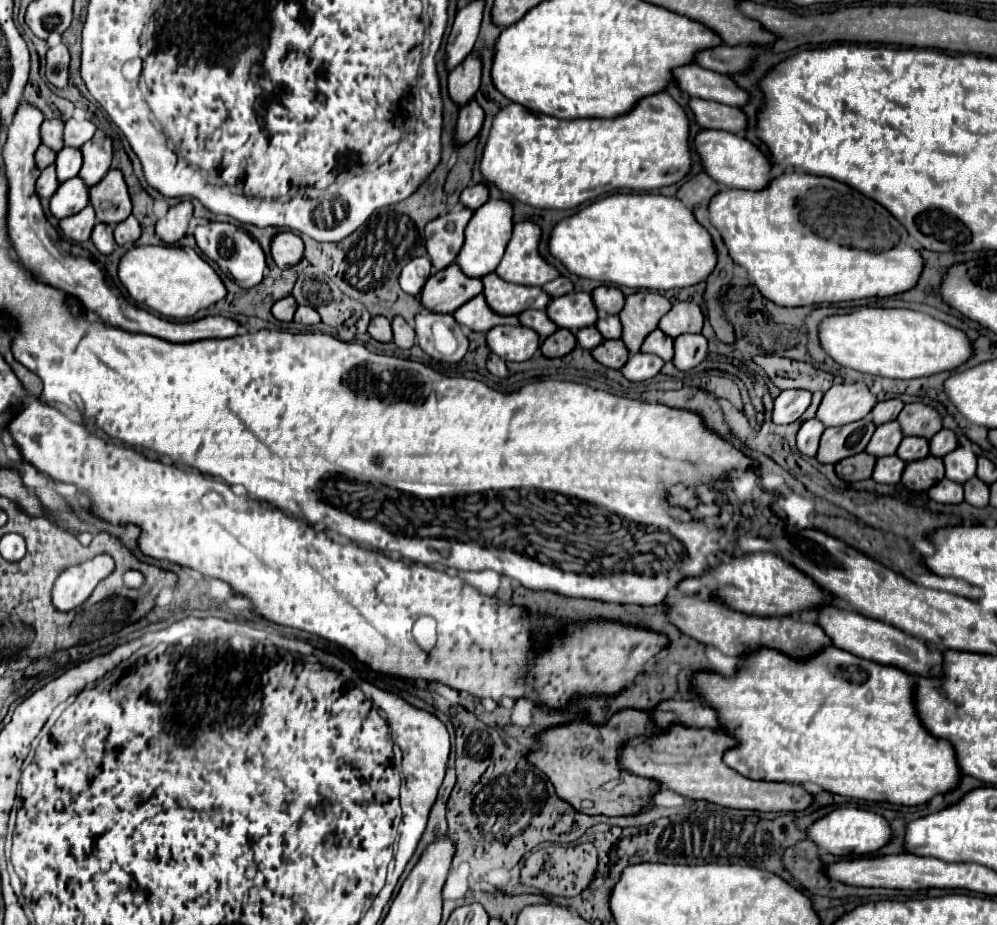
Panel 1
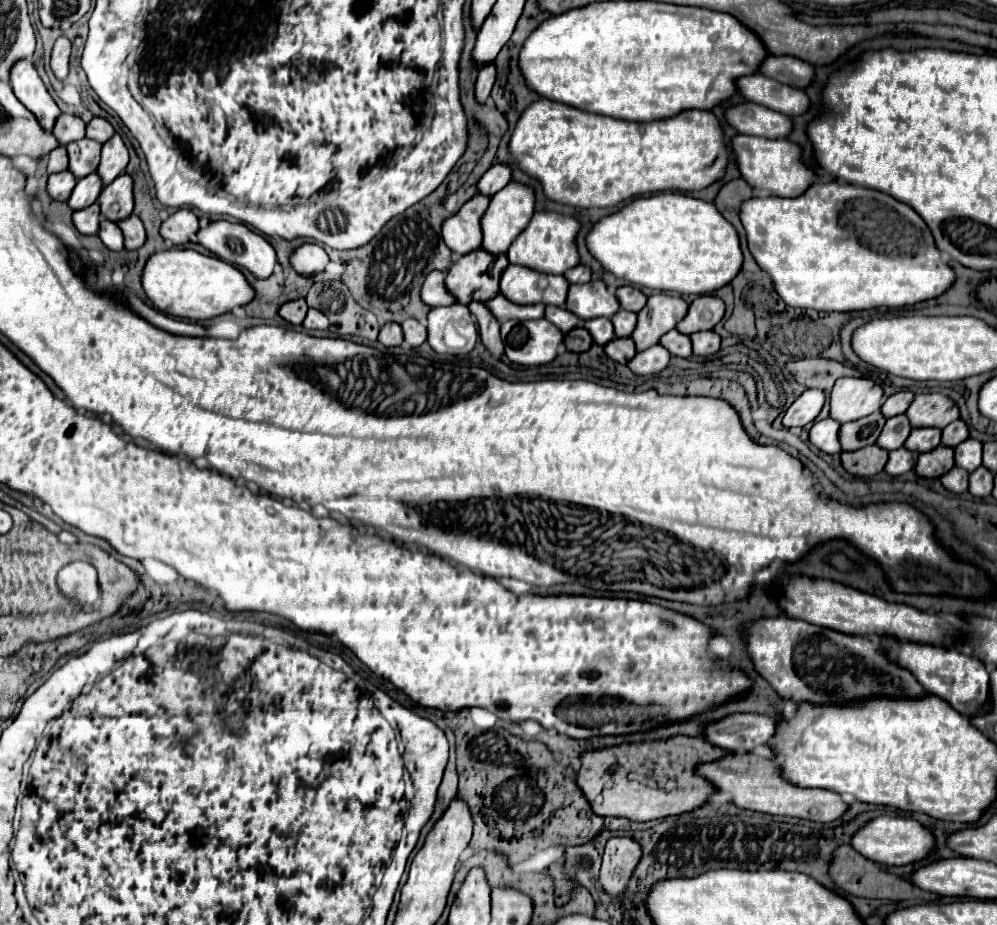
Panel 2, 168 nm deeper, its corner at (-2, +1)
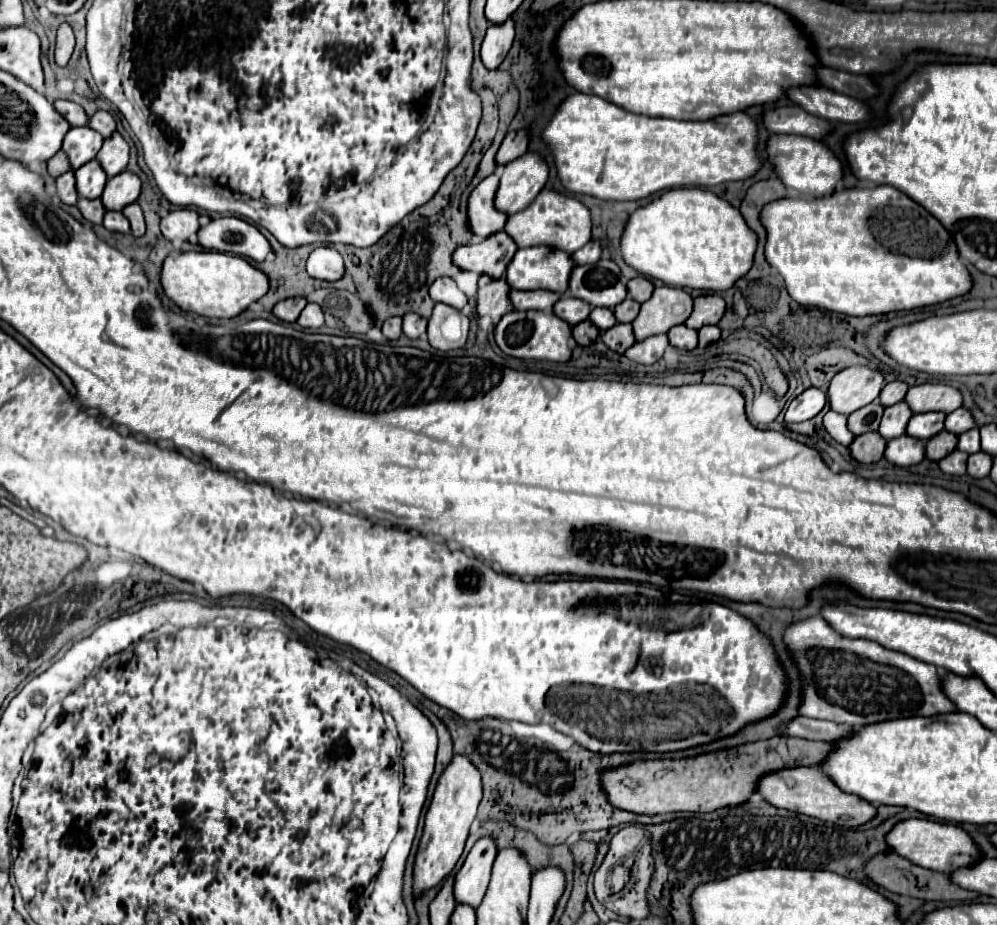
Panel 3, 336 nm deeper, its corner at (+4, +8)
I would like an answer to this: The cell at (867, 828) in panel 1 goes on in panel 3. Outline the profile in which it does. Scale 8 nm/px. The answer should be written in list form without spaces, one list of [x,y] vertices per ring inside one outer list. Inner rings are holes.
[[[906,819],[906,821],[898,821],[884,837],[886,845],[898,853],[904,859],[910,859],[910,863],[914,865],[922,865],[924,869],[934,869],[940,873],[948,871],[952,873],[958,867],[970,865],[974,861],[980,859],[980,853],[976,849],[976,845],[972,843],[972,839],[968,837],[966,831],[962,831],[958,825],[954,823],[940,823],[940,821],[930,821],[930,819]]]

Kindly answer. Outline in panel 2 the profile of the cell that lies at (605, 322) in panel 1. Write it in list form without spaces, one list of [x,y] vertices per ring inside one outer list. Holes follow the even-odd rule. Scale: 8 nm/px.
[[[618,310],[614,316],[612,316],[612,324],[614,324],[614,330],[616,330],[616,336],[630,336],[636,328],[636,314],[634,312],[628,312],[628,310]]]

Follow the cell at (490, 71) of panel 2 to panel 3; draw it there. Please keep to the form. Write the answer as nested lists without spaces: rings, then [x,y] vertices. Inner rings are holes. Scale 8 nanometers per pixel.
[[[508,19],[504,25],[490,25],[486,31],[486,37],[482,41],[482,49],[480,49],[482,65],[486,69],[498,69],[498,65],[504,61],[512,41],[514,41],[512,19]]]

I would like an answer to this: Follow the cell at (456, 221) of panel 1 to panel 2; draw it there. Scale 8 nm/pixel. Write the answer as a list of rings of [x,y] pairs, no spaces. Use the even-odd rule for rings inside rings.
[[[476,194],[458,210],[458,214],[454,214],[444,222],[442,236],[448,248],[452,248],[460,256],[480,248],[482,236],[484,236],[480,228],[480,218],[486,212],[488,204],[490,204],[490,198],[486,198],[484,194]]]

